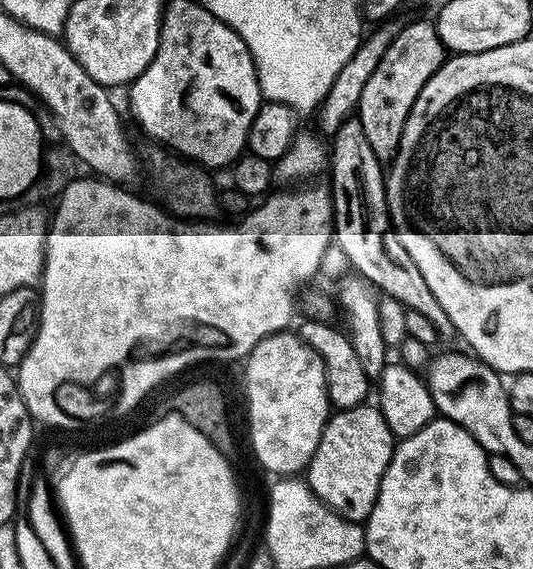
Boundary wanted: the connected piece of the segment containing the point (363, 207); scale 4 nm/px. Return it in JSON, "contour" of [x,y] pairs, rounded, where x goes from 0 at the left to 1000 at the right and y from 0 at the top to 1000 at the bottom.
{"contour":[[[668,204],[649,209],[642,223],[623,236],[621,250],[625,264],[621,257],[614,271],[614,320],[625,344],[629,431],[644,443],[644,450],[651,450],[657,469],[702,511],[717,510],[713,515],[720,522],[737,524],[762,545],[801,555],[829,596],[852,592],[854,582],[839,548],[824,541],[824,527],[816,527],[809,506],[801,506],[801,492],[794,492],[786,471],[779,471],[779,457],[764,450],[756,429],[749,429],[749,415],[737,406],[722,343],[724,301],[681,232],[677,209]]]}

